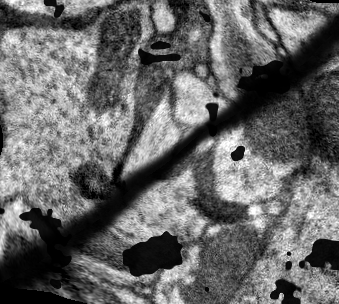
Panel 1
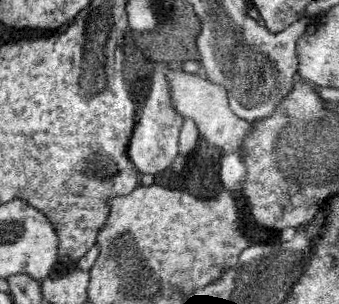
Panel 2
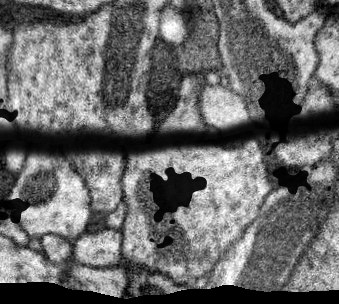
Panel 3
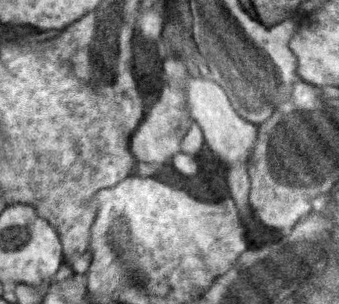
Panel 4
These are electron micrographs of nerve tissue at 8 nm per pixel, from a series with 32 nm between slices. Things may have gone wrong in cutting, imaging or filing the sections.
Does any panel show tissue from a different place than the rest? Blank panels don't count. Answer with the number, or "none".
none

